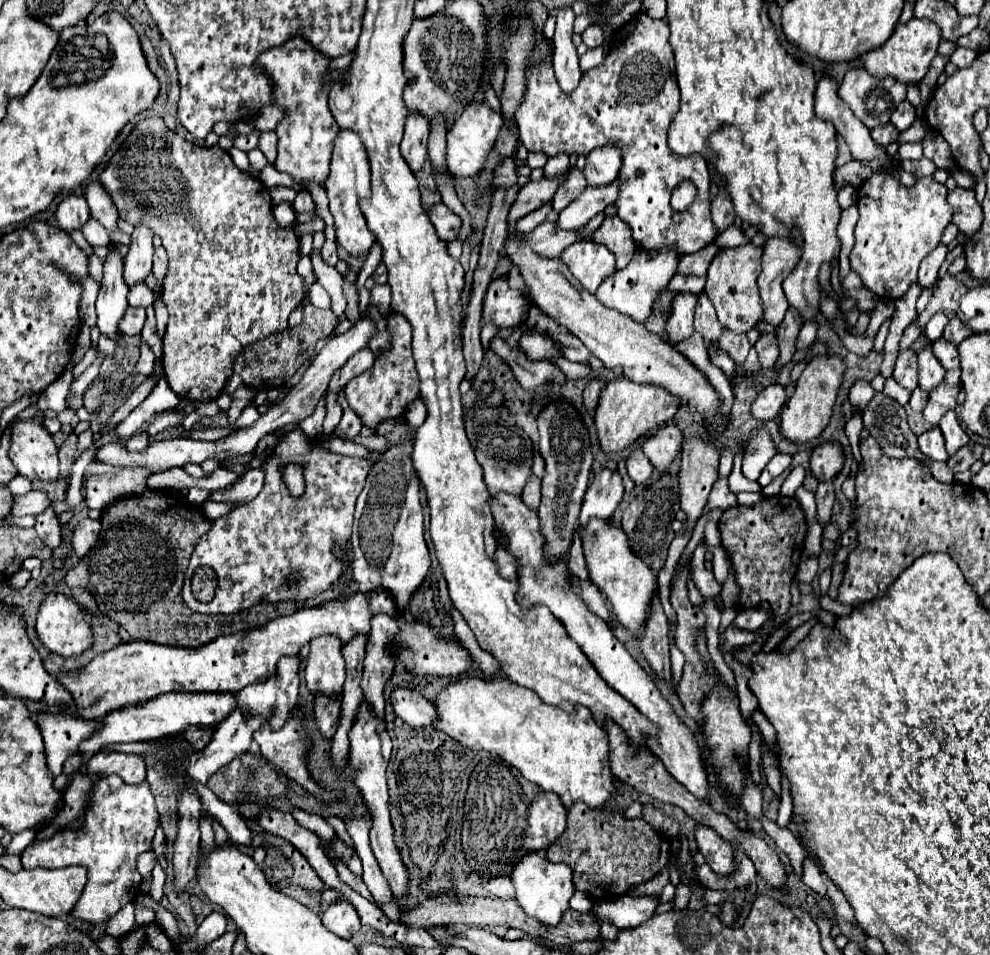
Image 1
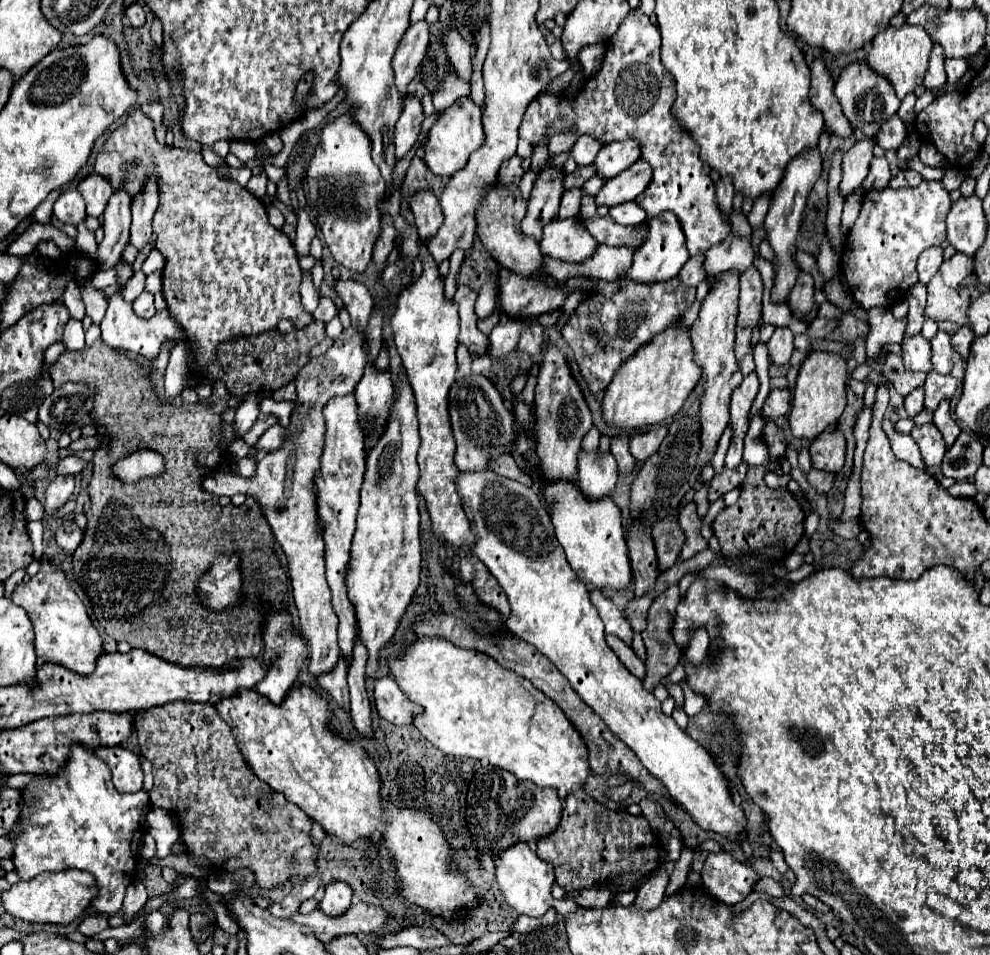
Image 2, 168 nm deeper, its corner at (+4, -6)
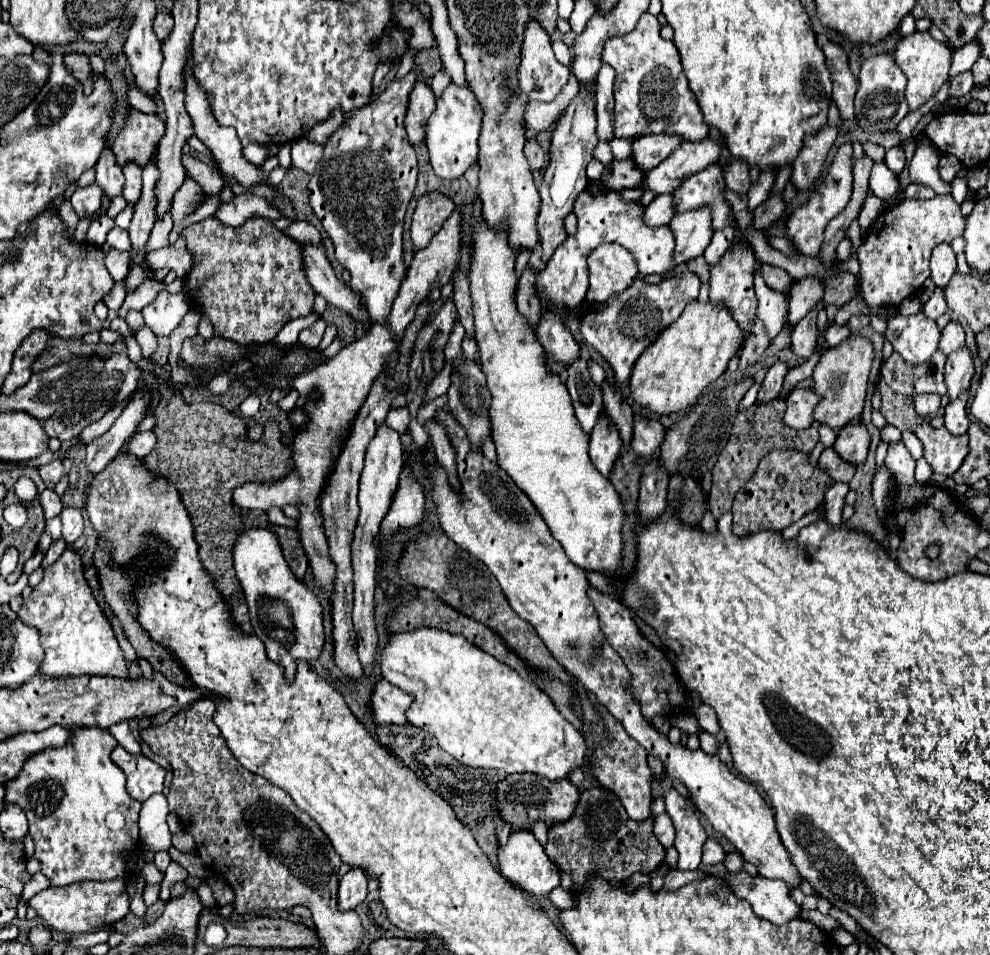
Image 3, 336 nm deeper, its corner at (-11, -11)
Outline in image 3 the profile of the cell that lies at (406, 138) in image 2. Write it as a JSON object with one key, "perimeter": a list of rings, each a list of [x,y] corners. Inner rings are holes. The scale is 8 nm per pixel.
{"perimeter":[[[423,82],[415,84],[409,94],[409,106],[407,106],[407,116],[405,116],[405,130],[413,146],[423,142],[425,122],[429,120],[433,110],[435,110],[435,94],[431,86]]]}

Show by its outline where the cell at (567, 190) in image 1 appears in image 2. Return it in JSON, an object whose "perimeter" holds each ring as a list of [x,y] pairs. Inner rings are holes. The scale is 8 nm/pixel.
{"perimeter":[[[572,189],[562,195],[562,205],[560,205],[560,219],[580,215],[582,207],[582,189]]]}

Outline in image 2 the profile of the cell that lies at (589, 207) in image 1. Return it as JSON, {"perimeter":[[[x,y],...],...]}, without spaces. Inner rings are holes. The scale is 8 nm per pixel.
{"perimeter":[[[638,159],[630,169],[608,179],[602,185],[598,195],[594,195],[596,207],[614,207],[626,201],[634,201],[636,195],[648,187],[648,179],[652,179],[652,171],[648,171],[648,163]]]}

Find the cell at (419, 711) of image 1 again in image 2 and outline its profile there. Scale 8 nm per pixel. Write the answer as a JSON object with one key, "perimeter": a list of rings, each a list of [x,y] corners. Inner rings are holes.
{"perimeter":[[[382,677],[376,681],[374,699],[380,717],[394,725],[412,725],[414,717],[422,709],[402,693],[392,677]]]}

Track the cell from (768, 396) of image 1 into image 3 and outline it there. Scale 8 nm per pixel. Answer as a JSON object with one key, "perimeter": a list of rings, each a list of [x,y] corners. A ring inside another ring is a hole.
{"perimeter":[[[795,388],[791,392],[791,396],[787,396],[787,412],[785,412],[785,418],[783,418],[785,424],[795,428],[795,430],[809,428],[815,422],[813,410],[815,410],[819,400],[821,400],[821,396],[813,390]]]}

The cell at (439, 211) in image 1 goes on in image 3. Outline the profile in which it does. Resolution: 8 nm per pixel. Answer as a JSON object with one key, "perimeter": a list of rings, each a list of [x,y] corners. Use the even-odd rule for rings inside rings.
{"perimeter":[[[427,192],[417,200],[417,208],[411,222],[411,240],[415,248],[425,248],[429,240],[439,232],[443,222],[453,214],[453,200],[441,192]]]}

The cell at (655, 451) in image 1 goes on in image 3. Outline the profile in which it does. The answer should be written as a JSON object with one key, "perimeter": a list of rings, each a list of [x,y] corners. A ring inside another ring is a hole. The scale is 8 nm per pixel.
{"perimeter":[[[639,414],[633,416],[633,438],[631,438],[631,448],[643,456],[651,458],[653,452],[661,446],[665,438],[665,428],[661,426],[659,420],[649,420],[641,418]]]}

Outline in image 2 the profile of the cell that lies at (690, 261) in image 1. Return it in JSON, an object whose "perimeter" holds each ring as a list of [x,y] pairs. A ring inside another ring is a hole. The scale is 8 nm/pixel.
{"perimeter":[[[728,235],[724,243],[718,243],[716,247],[710,247],[704,257],[704,271],[706,273],[724,273],[724,271],[736,271],[742,273],[752,265],[754,249],[746,239],[738,239],[734,235]]]}

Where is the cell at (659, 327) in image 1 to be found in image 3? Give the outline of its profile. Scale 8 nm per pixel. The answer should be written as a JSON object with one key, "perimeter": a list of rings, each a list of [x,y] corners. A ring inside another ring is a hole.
{"perimeter":[[[683,272],[667,278],[659,284],[649,284],[637,278],[631,288],[611,296],[603,304],[591,304],[587,314],[581,318],[581,334],[613,368],[619,384],[625,384],[631,376],[635,360],[641,352],[653,344],[653,340],[683,312],[685,304],[697,300],[701,280],[693,272]]]}

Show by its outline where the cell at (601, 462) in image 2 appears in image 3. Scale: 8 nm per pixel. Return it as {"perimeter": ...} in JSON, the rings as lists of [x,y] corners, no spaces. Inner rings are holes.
{"perimeter":[[[605,412],[599,414],[597,424],[591,432],[589,456],[591,456],[591,462],[595,464],[595,468],[603,476],[609,476],[609,472],[611,472],[617,456],[619,456],[621,446],[623,446],[623,442],[619,438],[617,426],[611,422],[611,418]]]}

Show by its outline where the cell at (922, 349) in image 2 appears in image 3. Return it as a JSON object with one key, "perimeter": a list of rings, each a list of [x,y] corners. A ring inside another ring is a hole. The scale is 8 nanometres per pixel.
{"perimeter":[[[897,314],[887,322],[885,338],[893,344],[895,352],[899,352],[909,364],[923,364],[931,358],[939,344],[939,328],[925,314],[901,316]]]}

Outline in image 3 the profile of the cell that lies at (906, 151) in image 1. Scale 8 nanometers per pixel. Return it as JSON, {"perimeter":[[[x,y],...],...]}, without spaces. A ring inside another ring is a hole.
{"perimeter":[[[963,172],[963,176],[959,176],[959,180],[955,180],[955,184],[951,184],[953,196],[955,196],[955,202],[957,202],[957,204],[963,204],[965,194],[967,194],[967,182],[965,182],[965,176],[967,176],[967,172]]]}

